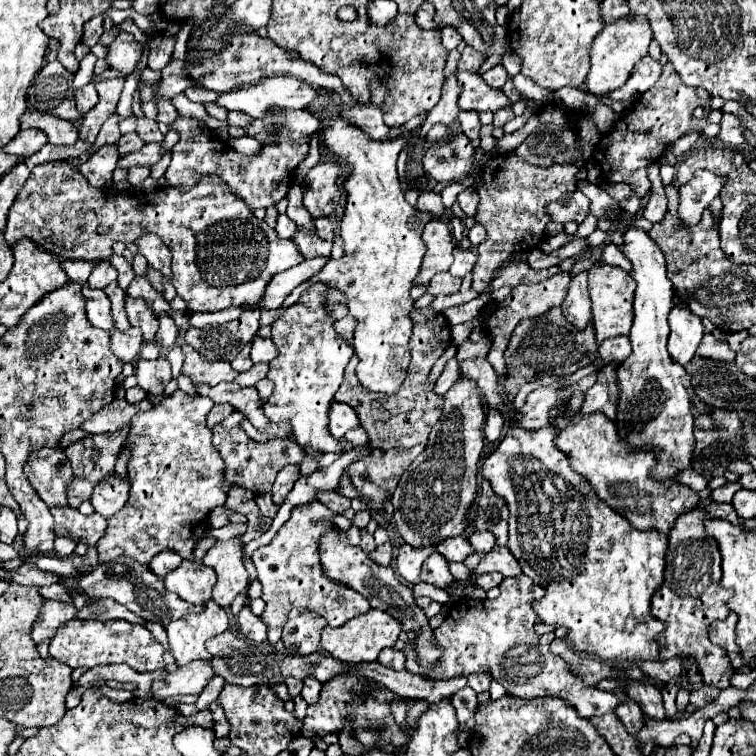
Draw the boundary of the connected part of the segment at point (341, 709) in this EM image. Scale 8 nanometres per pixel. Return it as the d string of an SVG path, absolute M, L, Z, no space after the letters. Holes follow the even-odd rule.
M339 675L339 679L331 679L331 683L323 683L323 689L319 693L319 701L307 707L307 715L303 719L303 729L301 735L305 737L323 737L327 733L339 733L339 727L343 727L343 723L347 723L347 719L351 719L351 723L355 723L355 739L359 739L359 743L363 743L365 747L375 747L377 743L391 743L395 749L405 749L413 731L415 731L415 723L417 719L423 715L423 711L427 711L429 703L423 699L403 699L407 703L407 723L409 729L401 729L393 715L391 715L391 703L399 701L403 697L395 695L393 691L387 691L387 687L369 681L369 679L355 679L355 675ZM367 723L387 723L387 727L381 727L379 731L371 731L367 727Z

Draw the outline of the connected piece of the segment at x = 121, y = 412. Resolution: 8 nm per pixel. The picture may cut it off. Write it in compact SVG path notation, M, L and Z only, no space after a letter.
M115 399L115 403L107 405L103 411L99 411L91 421L85 421L81 425L81 429L89 431L89 433L113 433L113 431L119 431L125 425L129 425L129 421L135 413L143 413L149 409L153 409L153 403L149 399L143 399L137 405L129 405L123 399Z

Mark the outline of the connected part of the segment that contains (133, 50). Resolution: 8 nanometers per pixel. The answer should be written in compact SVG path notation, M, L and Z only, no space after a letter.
M121 31L115 41L107 47L107 57L105 61L111 65L111 69L121 71L121 73L131 73L139 61L141 55L141 43L135 41L133 35Z

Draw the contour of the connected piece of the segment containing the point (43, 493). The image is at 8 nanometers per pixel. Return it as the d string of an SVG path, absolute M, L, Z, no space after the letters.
M57 449L35 451L29 463L25 465L25 475L39 493L39 497L49 507L69 507L67 483L71 483L73 471L63 451Z

